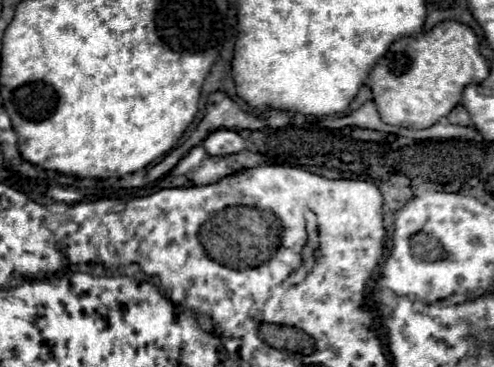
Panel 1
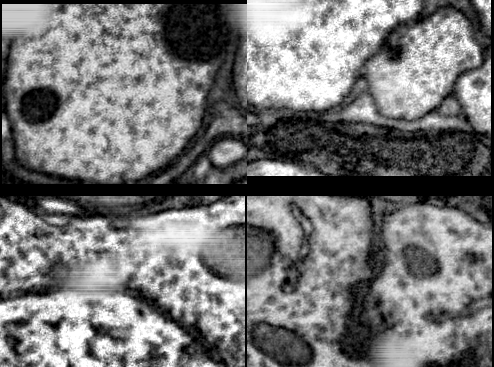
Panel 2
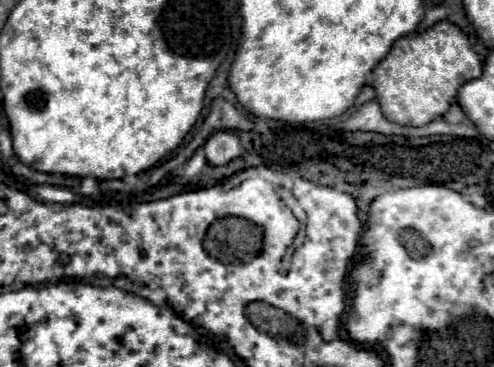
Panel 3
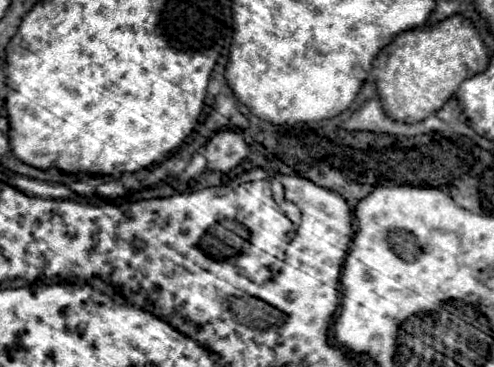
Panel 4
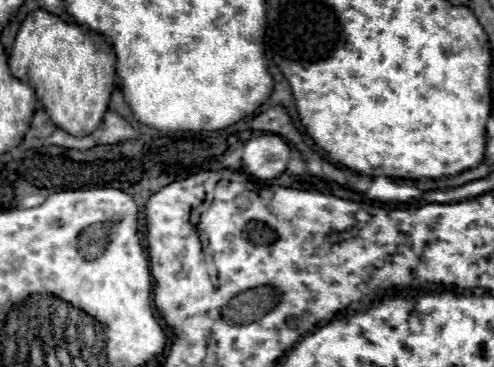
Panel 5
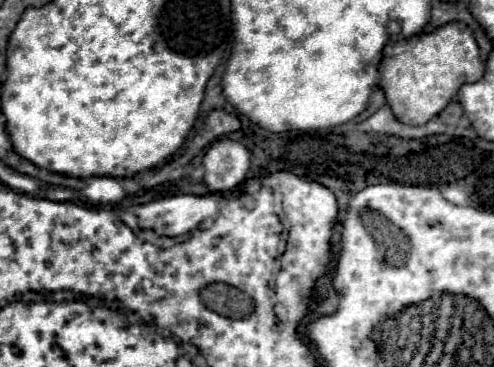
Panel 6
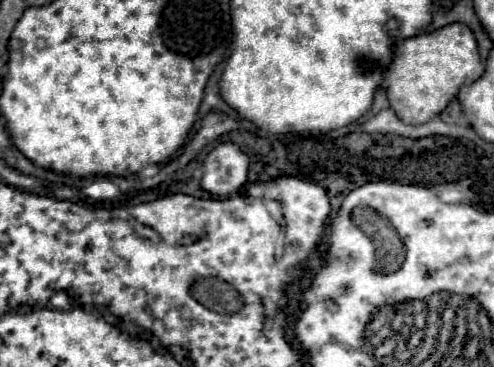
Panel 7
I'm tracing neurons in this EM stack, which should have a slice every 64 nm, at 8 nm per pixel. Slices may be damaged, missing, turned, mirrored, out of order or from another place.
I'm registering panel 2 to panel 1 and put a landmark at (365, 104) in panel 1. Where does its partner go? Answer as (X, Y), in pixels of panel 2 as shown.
(358, 94)

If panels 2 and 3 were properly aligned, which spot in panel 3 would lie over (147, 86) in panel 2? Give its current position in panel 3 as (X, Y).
(144, 81)

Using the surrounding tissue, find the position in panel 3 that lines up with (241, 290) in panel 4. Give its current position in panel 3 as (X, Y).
(245, 289)

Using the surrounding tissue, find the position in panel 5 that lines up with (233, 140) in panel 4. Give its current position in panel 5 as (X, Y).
(260, 141)

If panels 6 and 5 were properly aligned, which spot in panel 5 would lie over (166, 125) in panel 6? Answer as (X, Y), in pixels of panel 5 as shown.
(330, 124)

